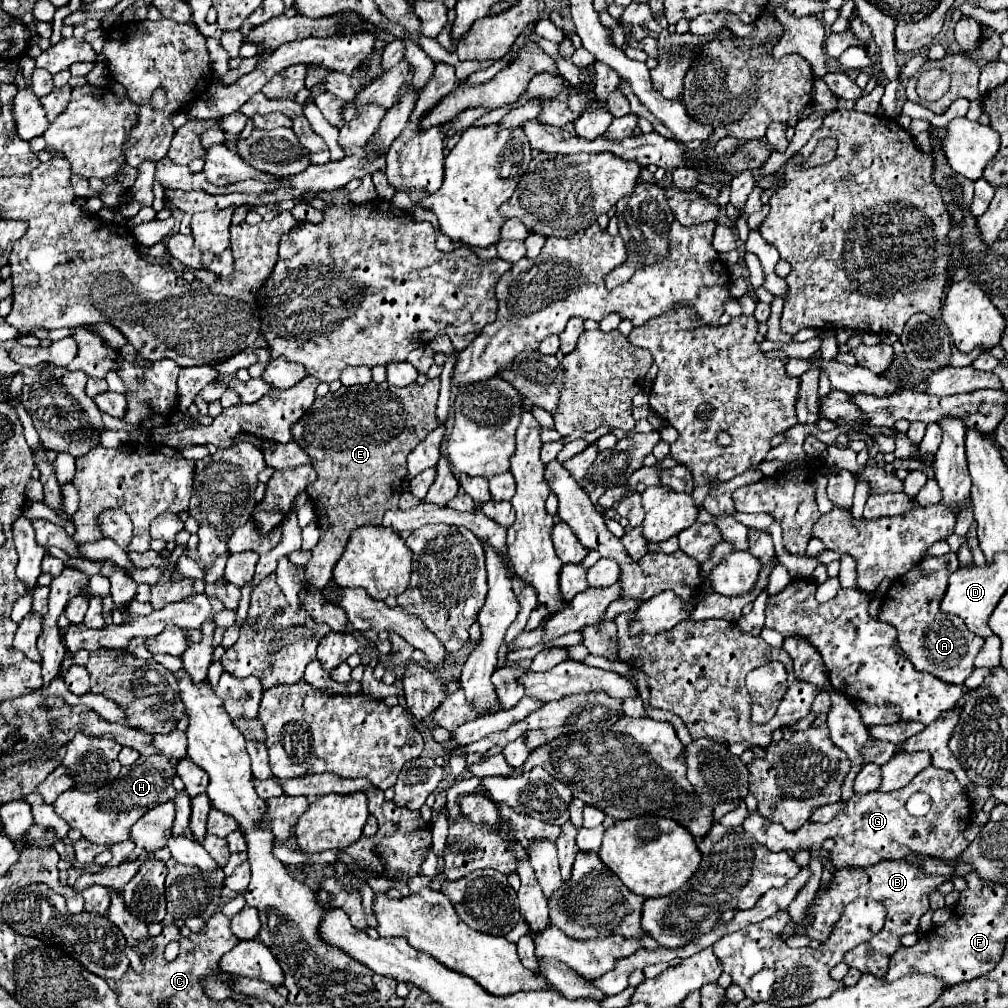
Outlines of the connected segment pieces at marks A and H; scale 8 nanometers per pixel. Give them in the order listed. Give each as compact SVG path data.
M957 555L925 557L903 577L895 579L883 595L879 619L897 629L897 643L917 671L935 675L941 681L961 685L973 671L973 661L983 647L983 639L965 629L965 621L951 613L941 613L941 597L947 591L947 579L959 569Z
M141 755L133 765L123 767L119 777L105 787L105 795L83 795L79 789L69 789L53 803L55 813L69 823L71 829L79 829L91 843L113 845L129 839L129 825L141 819L143 813L175 797L173 777L175 761L161 755Z

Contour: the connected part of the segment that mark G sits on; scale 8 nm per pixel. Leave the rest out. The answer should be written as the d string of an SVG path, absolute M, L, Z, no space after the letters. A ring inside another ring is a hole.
M931 765L903 789L889 791L889 793L873 791L867 795L853 795L847 801L845 809L839 811L833 817L833 821L825 825L807 821L801 829L789 833L785 831L783 825L773 823L761 817L759 813L753 813L745 819L743 829L751 833L757 839L757 843L765 845L769 851L785 851L785 849L789 849L791 853L797 853L799 849L809 851L813 843L823 843L825 839L833 839L836 844L832 849L830 861L836 869L843 869L845 867L871 867L877 861L903 859L911 853L957 859L969 847L969 841L963 835L965 815L967 815L967 825L969 825L973 819L973 805L965 797L965 791L955 779L955 775ZM919 791L931 797L933 807L927 815L913 817L909 815L905 803L913 793L919 793Z

